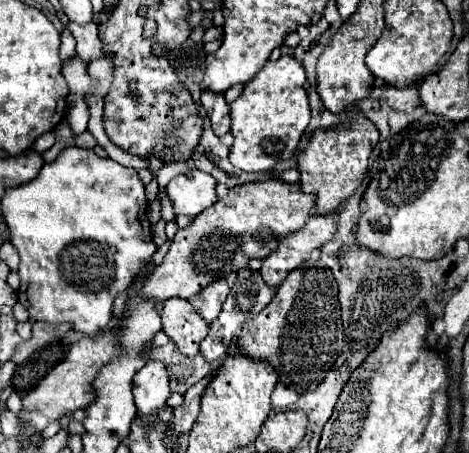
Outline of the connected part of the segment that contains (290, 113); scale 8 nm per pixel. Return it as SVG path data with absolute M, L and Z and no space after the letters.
M281 56L275 62L267 62L263 70L243 88L243 94L231 104L231 134L235 136L229 160L235 168L243 172L263 172L273 170L279 160L289 160L295 156L299 140L309 124L309 102L305 90L305 70L293 56Z

